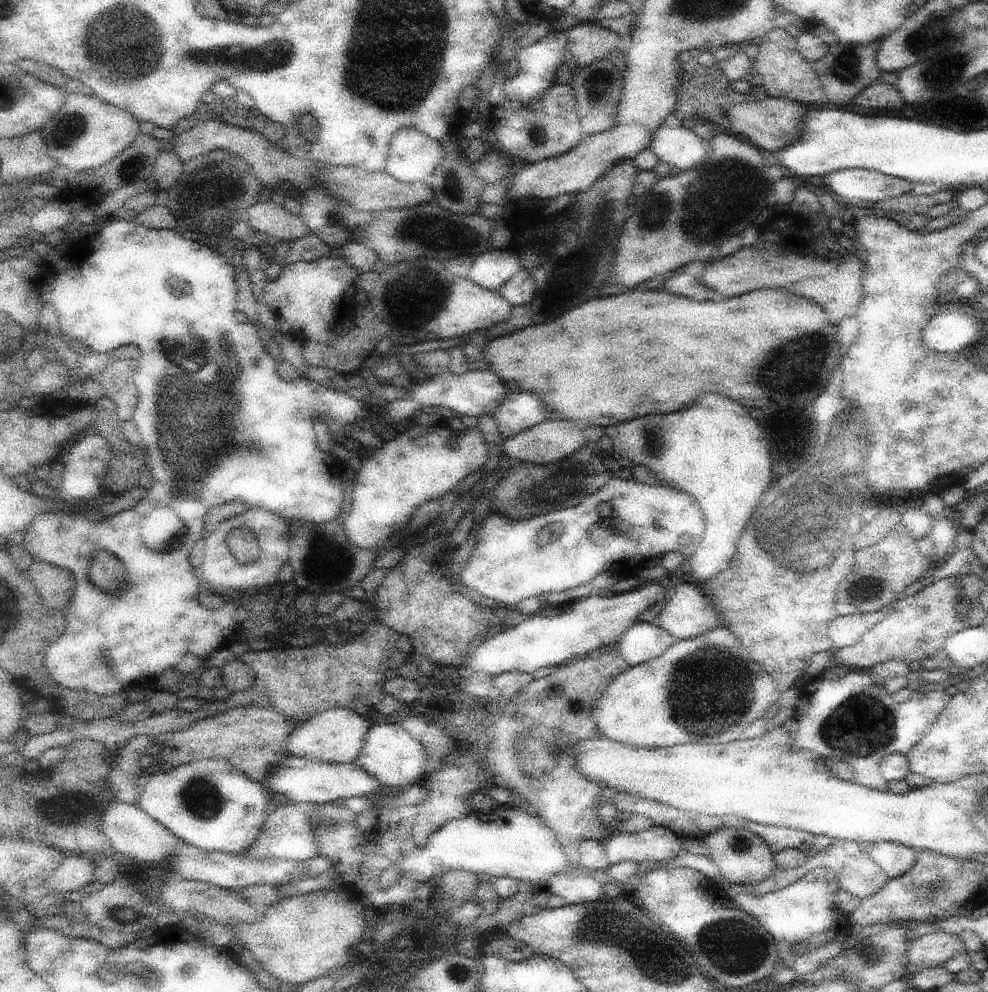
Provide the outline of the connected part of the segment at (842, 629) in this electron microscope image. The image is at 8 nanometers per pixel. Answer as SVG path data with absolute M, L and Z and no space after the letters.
M886 610L853 615L838 615L827 628L834 651L856 644L873 626L886 616Z

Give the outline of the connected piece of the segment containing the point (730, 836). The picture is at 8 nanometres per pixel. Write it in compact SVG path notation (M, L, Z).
M723 828L707 834L703 840L706 846L709 846L710 858L714 858L724 879L731 884L757 885L777 869L775 856L771 853L770 847L748 829Z

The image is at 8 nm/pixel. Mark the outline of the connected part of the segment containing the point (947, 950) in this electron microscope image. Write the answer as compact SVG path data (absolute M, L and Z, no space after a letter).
M943 929L925 934L920 931L914 935L907 954L905 973L930 967L941 967L954 956L966 951L959 935L947 933Z

